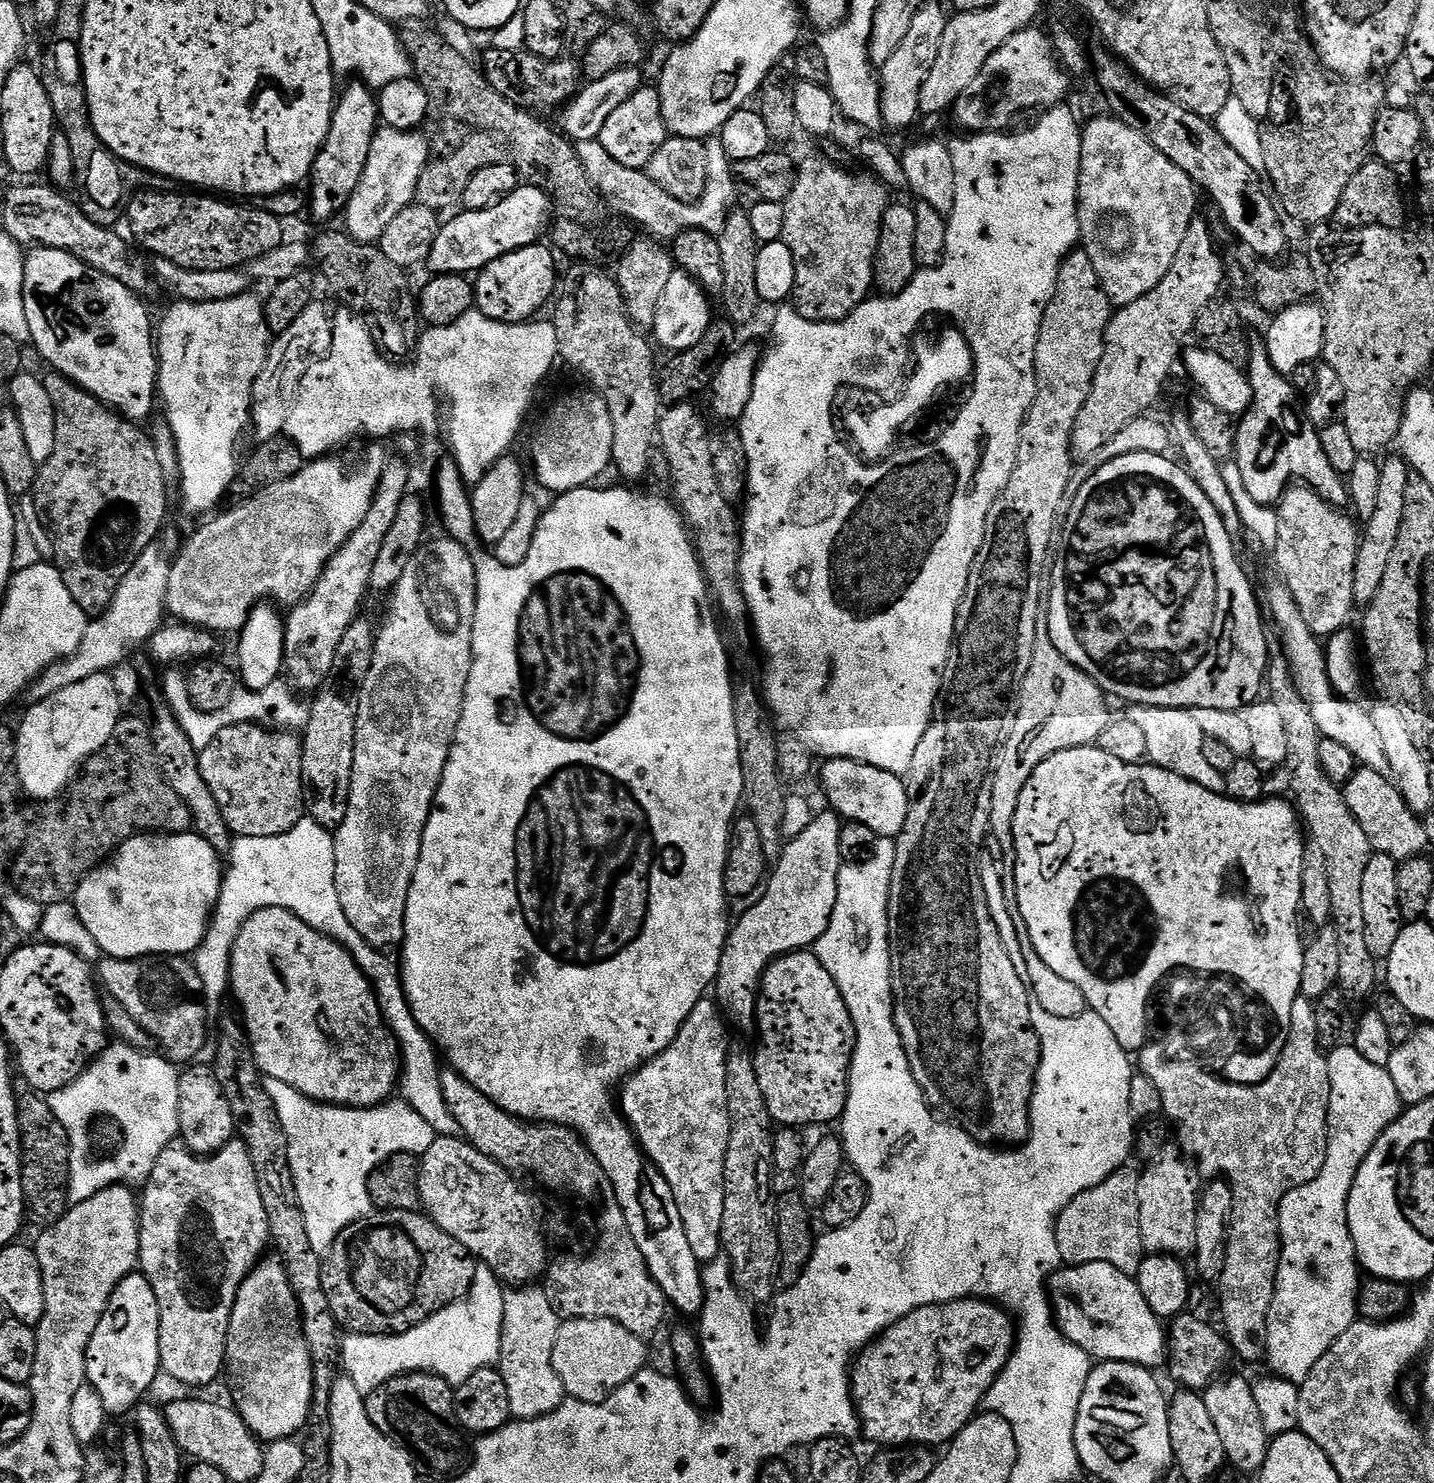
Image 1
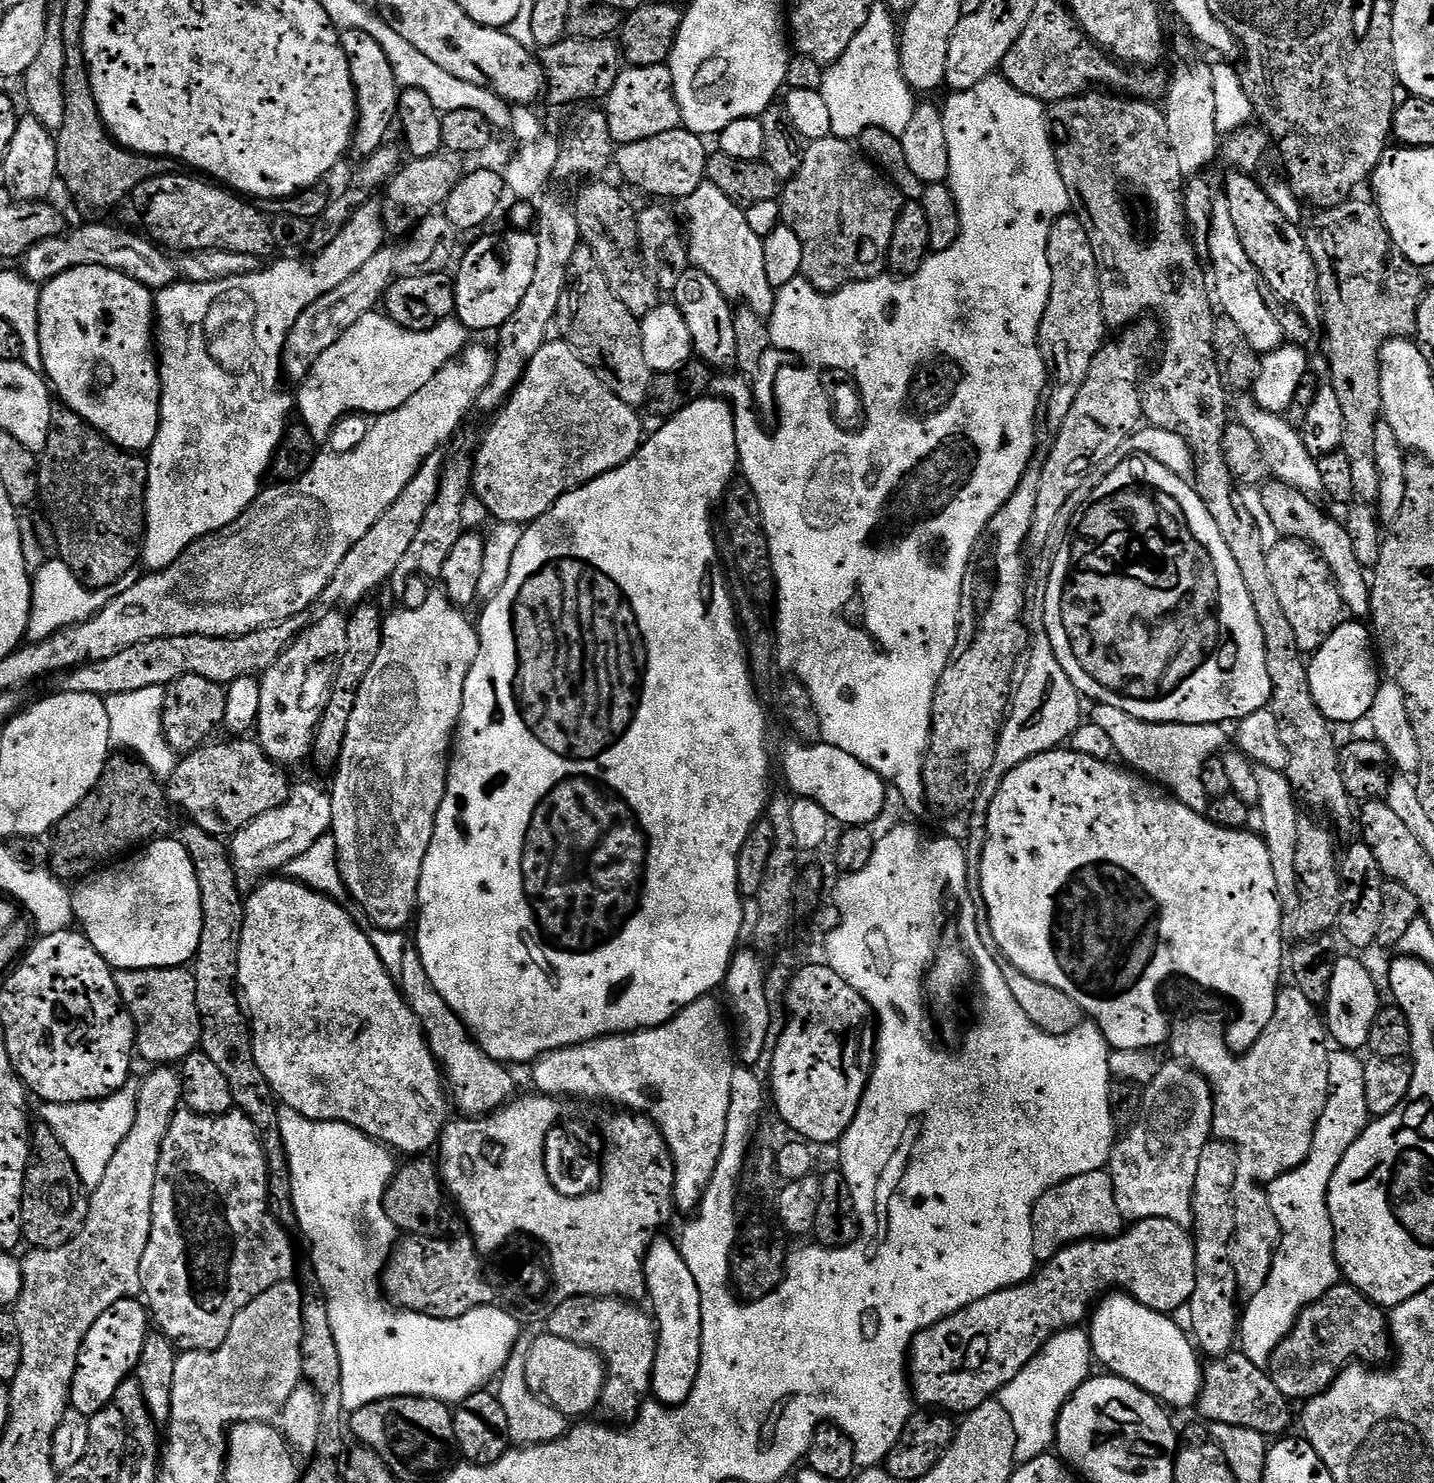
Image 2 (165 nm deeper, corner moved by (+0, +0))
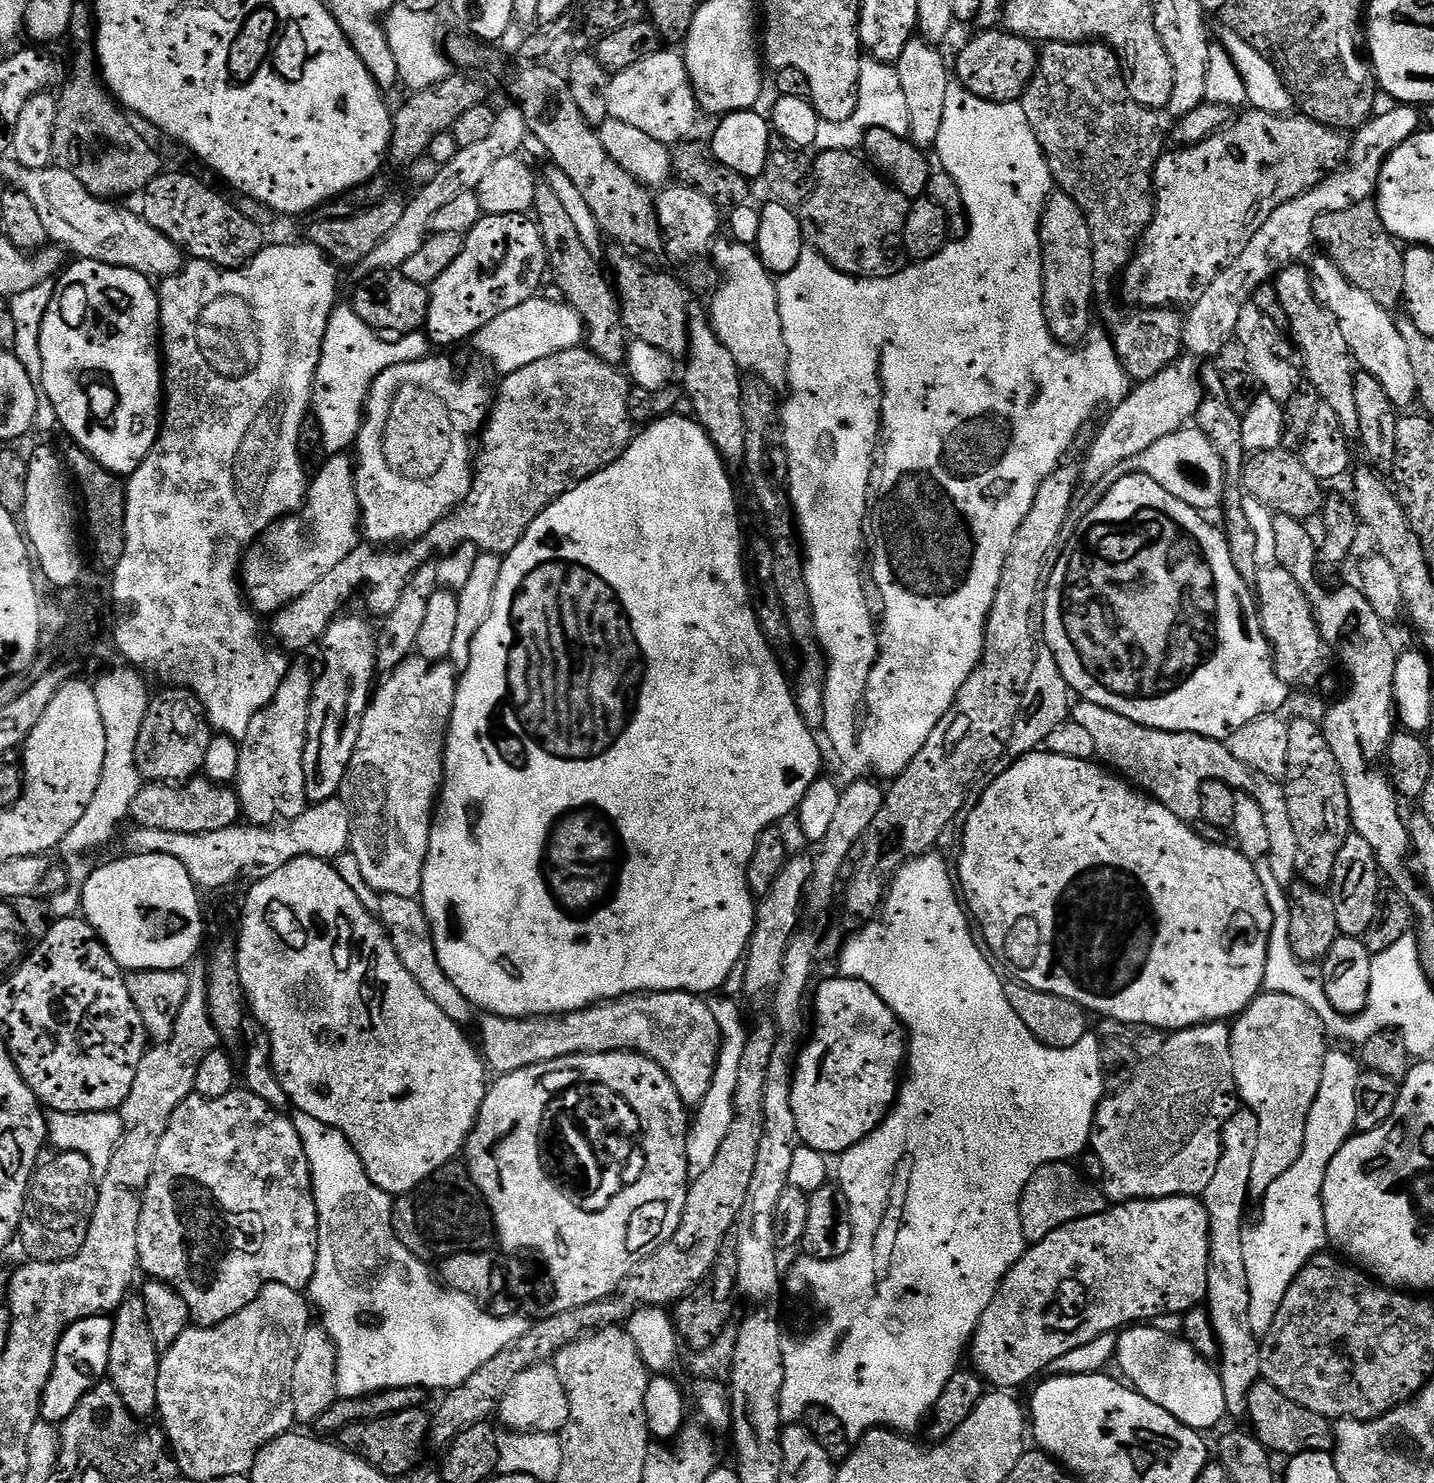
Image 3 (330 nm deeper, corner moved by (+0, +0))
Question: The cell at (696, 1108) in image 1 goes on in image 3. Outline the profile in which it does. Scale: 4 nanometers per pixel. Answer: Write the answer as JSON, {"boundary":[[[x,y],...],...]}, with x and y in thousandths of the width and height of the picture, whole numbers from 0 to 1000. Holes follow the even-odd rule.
{"boundary":[[[459,669],[457,670],[432,672],[430,674],[423,674],[418,677],[414,677],[411,680],[407,680],[402,682],[392,682],[389,685],[366,685],[364,688],[359,688],[358,686],[353,686],[352,685],[341,685],[338,684],[334,686],[334,688],[335,701],[333,701],[333,704],[336,707],[338,718],[344,724],[351,724],[352,723],[358,723],[358,722],[364,722],[367,719],[380,717],[381,715],[388,715],[393,712],[404,712],[407,709],[447,709],[448,712],[452,712],[456,716],[459,716],[459,719],[462,719],[462,722],[464,722],[467,730],[470,730],[470,735],[473,735],[473,738],[478,746],[487,746],[492,740],[492,736],[495,735],[495,731],[498,727],[499,714],[502,712],[502,693],[501,692],[501,689],[498,689],[498,684],[495,684],[494,674],[482,669]]]}

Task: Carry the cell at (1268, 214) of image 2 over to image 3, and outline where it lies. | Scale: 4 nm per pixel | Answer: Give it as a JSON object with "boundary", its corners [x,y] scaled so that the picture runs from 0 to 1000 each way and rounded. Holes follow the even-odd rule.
{"boundary":[[[903,178],[895,181],[888,189],[891,202],[897,210],[900,229],[902,227],[903,234],[909,239],[910,256],[919,263],[921,270],[930,276],[940,297],[944,298],[949,294],[944,265],[944,244],[939,233],[939,228],[934,222],[933,216],[929,210],[918,204],[915,190],[915,184],[909,178]]]}

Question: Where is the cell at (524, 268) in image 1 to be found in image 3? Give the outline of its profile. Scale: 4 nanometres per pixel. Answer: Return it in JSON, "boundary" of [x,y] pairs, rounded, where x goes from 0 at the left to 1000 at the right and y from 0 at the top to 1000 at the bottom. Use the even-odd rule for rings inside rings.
{"boundary":[[[365,144],[335,145],[334,150],[324,160],[322,171],[300,192],[297,226],[302,233],[328,230],[339,217],[347,212],[358,209],[374,199],[377,188],[380,188],[382,170],[379,168],[377,152]]]}

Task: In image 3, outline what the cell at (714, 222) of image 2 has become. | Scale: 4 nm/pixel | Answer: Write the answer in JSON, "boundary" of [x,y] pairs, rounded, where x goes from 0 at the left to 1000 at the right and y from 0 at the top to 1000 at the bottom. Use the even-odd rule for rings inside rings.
{"boundary":[[[510,160],[500,161],[495,168],[495,175],[500,184],[505,183],[505,189],[499,192],[499,198],[497,200],[497,205],[495,204],[495,215],[503,233],[509,236],[517,252],[524,252],[526,256],[534,258],[539,263],[546,262],[550,258],[550,237],[545,214],[543,212],[542,189],[534,182],[534,179],[531,179],[530,173],[524,165],[515,165]]]}

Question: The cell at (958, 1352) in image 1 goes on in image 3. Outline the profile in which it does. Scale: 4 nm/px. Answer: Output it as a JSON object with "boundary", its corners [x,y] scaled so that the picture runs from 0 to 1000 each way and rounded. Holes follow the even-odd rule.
{"boundary":[[[817,806],[810,809],[787,809],[774,813],[768,819],[755,821],[729,832],[727,837],[719,840],[702,859],[697,865],[695,874],[688,881],[685,889],[682,891],[681,898],[678,901],[676,914],[681,928],[695,937],[709,937],[716,931],[722,931],[726,927],[730,926],[741,913],[746,913],[752,910],[752,908],[757,908],[757,905],[768,903],[773,898],[780,899],[782,897],[794,893],[796,891],[805,891],[810,886],[825,886],[831,882],[839,880],[842,873],[842,830],[844,824],[839,811],[833,806]]]}

